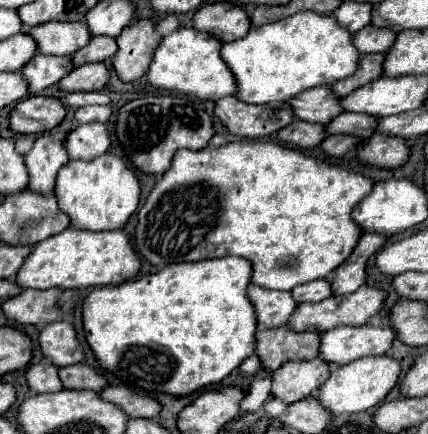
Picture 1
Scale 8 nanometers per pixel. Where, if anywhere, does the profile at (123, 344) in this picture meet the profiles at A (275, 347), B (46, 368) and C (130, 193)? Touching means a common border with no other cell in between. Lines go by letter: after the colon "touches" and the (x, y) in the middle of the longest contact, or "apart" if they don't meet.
A: touches (255, 341)
B: apart
C: apart

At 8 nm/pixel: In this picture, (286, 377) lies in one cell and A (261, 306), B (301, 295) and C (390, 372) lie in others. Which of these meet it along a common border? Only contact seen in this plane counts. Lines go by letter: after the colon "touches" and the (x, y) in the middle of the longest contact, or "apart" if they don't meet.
A: apart
B: apart
C: touches (324, 381)

